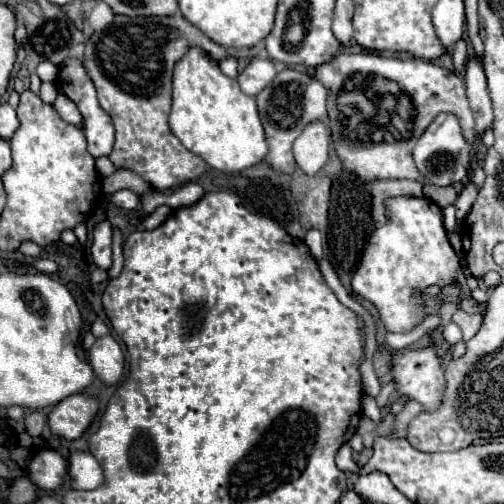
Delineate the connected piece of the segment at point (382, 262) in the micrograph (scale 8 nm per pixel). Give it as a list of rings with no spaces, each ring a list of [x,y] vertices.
[[[391,198],[385,206],[389,222],[373,232],[351,288],[355,294],[377,306],[381,322],[389,332],[409,332],[425,318],[417,294],[419,288],[457,280],[459,256],[447,240],[443,214],[437,204],[427,198]]]

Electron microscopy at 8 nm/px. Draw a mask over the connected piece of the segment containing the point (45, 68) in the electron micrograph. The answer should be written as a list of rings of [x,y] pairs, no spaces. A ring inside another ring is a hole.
[[[41,62],[37,66],[37,76],[41,78],[41,82],[53,82],[57,76],[57,66],[49,64],[49,62]]]

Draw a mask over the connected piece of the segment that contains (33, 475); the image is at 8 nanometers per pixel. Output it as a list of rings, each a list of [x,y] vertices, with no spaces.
[[[51,448],[39,450],[27,466],[29,480],[45,492],[55,490],[63,482],[65,474],[67,474],[67,460]]]

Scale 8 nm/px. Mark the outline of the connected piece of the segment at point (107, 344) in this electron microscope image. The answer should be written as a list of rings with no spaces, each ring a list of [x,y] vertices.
[[[101,336],[89,350],[89,364],[95,376],[105,384],[117,384],[123,376],[125,358],[113,336]]]

